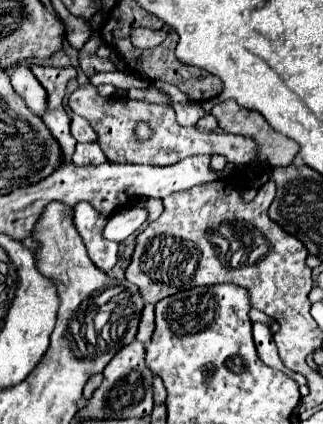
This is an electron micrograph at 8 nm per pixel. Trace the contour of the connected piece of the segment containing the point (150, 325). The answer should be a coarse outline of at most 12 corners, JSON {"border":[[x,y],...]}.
{"border":[[154,306],[142,310],[136,338],[144,344],[154,334]]}

